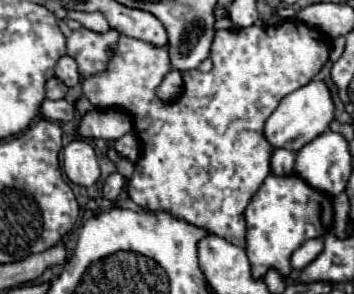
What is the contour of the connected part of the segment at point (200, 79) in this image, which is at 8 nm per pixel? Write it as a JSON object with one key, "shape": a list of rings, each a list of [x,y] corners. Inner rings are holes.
{"shape":[[[284,20],[280,24],[254,24],[254,26],[248,26],[248,30],[218,30],[216,36],[214,36],[214,42],[212,42],[212,50],[210,50],[210,60],[212,60],[212,70],[210,72],[200,72],[200,70],[188,70],[184,74],[184,88],[182,88],[182,94],[178,98],[174,98],[172,102],[164,102],[156,96],[156,88],[160,86],[162,82],[162,56],[168,54],[166,48],[160,48],[160,46],[152,46],[150,42],[140,42],[136,38],[128,38],[128,36],[122,36],[118,40],[118,46],[116,46],[116,54],[114,58],[110,60],[110,66],[106,72],[102,74],[96,74],[96,76],[90,76],[82,82],[82,90],[84,90],[84,96],[92,102],[94,108],[100,108],[100,110],[106,110],[106,108],[122,108],[122,110],[128,110],[128,114],[132,116],[134,120],[134,134],[138,136],[140,144],[142,144],[142,156],[140,160],[136,162],[136,170],[134,170],[134,176],[128,184],[128,196],[132,198],[132,202],[136,202],[138,206],[142,206],[144,210],[168,210],[170,214],[194,224],[194,226],[204,226],[208,228],[212,234],[218,234],[222,238],[226,238],[228,242],[232,242],[234,246],[240,246],[244,248],[246,246],[246,220],[244,220],[244,210],[250,202],[250,198],[256,194],[256,190],[262,186],[262,182],[266,180],[266,176],[270,174],[270,156],[272,156],[272,144],[266,140],[264,136],[264,122],[266,118],[276,110],[278,102],[294,92],[296,88],[308,84],[318,72],[320,68],[326,64],[328,60],[328,44],[326,44],[326,38],[324,34],[320,34],[320,30],[312,28],[312,26],[306,26],[304,22],[300,20]]]}

